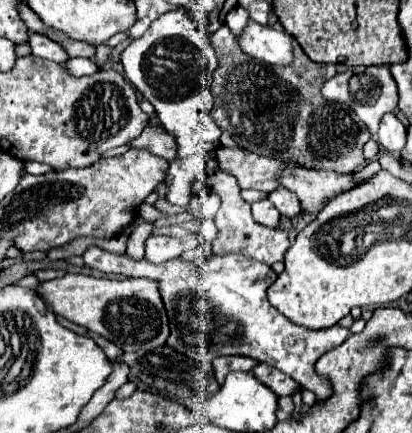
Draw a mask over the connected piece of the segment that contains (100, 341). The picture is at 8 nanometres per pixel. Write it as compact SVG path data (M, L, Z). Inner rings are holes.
M94 334L94 340L96 340L96 344L104 350L104 354L112 360L112 358L120 358L122 356L122 350L118 350L118 346L114 346L112 342L108 342L106 338L102 338L100 334Z

